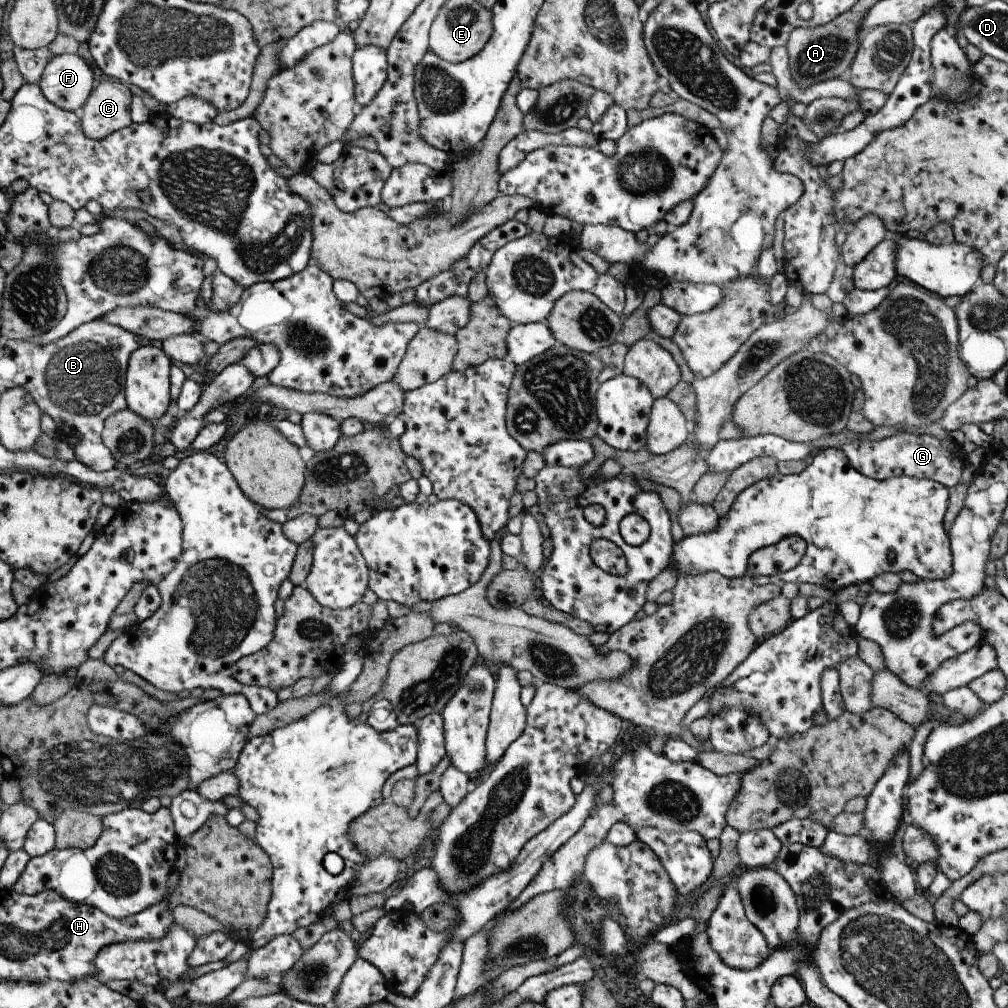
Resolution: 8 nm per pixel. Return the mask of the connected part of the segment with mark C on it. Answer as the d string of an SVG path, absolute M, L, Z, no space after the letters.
M116 80L100 82L82 108L82 130L88 138L101 140L133 124L130 117L132 92Z

